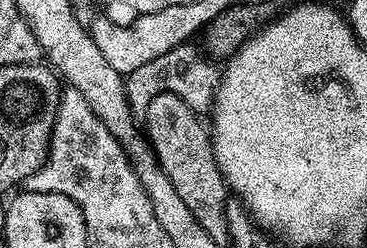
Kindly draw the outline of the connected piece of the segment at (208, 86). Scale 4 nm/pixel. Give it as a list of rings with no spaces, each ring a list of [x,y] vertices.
[[[185,43],[176,46],[173,50],[159,56],[158,59],[143,64],[142,67],[125,76],[126,99],[130,103],[133,113],[142,115],[146,111],[146,107],[150,107],[150,99],[154,99],[154,95],[163,93],[178,95],[195,113],[204,115],[211,110],[212,103],[216,99],[216,89],[220,86],[222,73],[217,62],[209,57],[203,48],[196,46],[195,49],[193,45]]]

